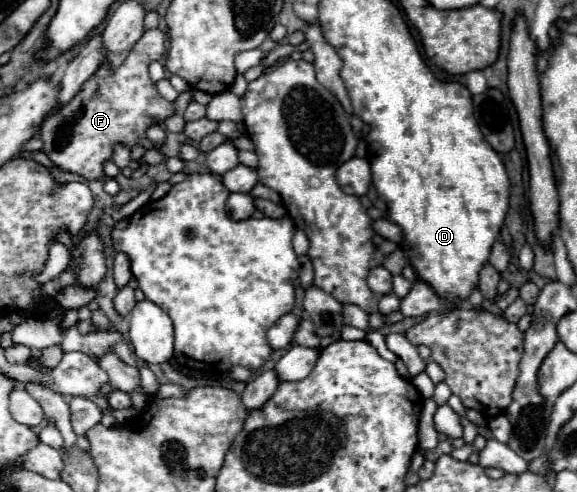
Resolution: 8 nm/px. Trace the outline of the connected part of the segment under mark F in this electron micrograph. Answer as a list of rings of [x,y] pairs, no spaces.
[[[160,29],[146,31],[120,67],[110,69],[108,65],[102,65],[68,105],[44,121],[40,131],[40,139],[44,141],[42,151],[60,171],[81,171],[81,176],[88,181],[101,180],[104,179],[102,163],[110,159],[114,143],[132,147],[136,141],[140,141],[146,149],[154,147],[146,139],[146,129],[154,123],[162,123],[174,113],[174,105],[158,95],[154,83],[148,77],[148,65],[152,61],[164,59],[164,53],[164,33]]]

